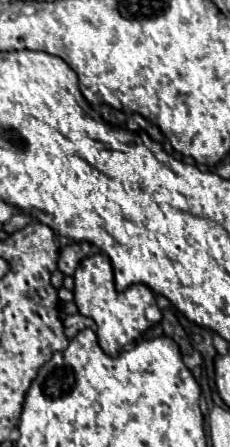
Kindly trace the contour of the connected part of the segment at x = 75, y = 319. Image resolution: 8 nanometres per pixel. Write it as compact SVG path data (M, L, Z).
M80 313L68 315L68 317L64 319L64 331L66 331L66 337L68 337L68 339L72 339L72 337L74 337L78 331L82 331L82 329L96 329L96 323L94 323L92 319L80 315Z

